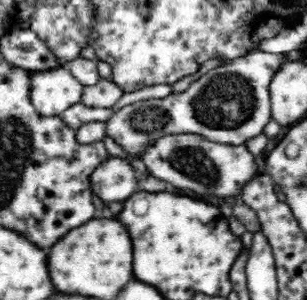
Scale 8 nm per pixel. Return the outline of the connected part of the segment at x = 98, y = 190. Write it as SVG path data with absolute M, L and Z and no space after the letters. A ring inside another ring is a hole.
M118 154L98 165L90 175L89 187L104 205L127 201L137 191L135 173L129 162Z

